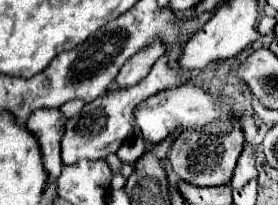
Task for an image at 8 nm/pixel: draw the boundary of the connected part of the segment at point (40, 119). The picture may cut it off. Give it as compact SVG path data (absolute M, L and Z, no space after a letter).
M46 108L46 110L34 110L28 118L28 130L38 136L44 166L48 172L48 182L54 182L62 170L62 158L60 158L60 140L66 130L68 118L58 108Z

